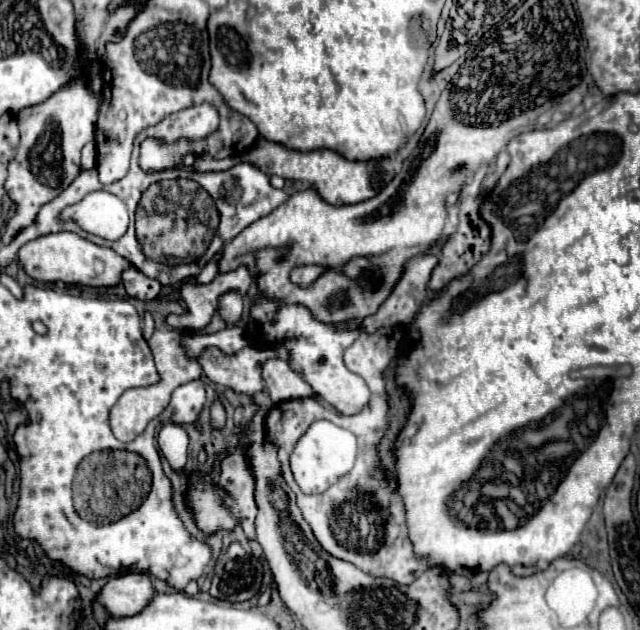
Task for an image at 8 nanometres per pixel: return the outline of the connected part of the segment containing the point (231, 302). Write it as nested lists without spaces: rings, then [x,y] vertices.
[[[227,291],[219,297],[219,313],[225,321],[239,321],[243,313],[243,297],[237,291]]]

